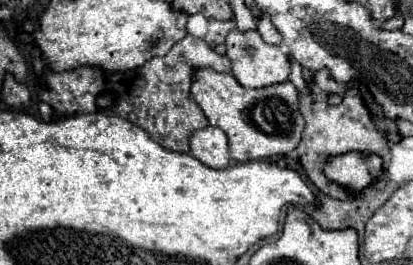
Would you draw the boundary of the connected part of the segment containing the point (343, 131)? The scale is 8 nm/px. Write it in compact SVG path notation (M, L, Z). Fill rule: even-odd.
M321 69L313 73L313 83L311 83L311 93L309 95L299 95L301 103L301 113L305 117L305 131L301 137L301 143L297 147L299 161L307 169L321 169L325 159L329 155L341 155L345 151L363 151L363 153L377 153L381 157L389 157L389 149L385 143L385 135L375 129L375 123L363 105L357 89L347 89L343 91L343 85L339 85L327 69ZM331 93L339 93L343 97L343 103L333 107L327 103L327 97Z

